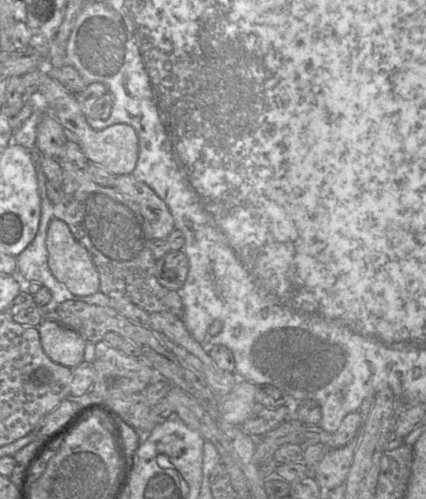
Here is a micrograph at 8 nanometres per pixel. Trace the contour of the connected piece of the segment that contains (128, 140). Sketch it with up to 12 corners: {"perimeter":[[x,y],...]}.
{"perimeter":[[47,72],[39,91],[88,161],[132,174],[139,140],[128,124],[94,130],[75,95]]}

